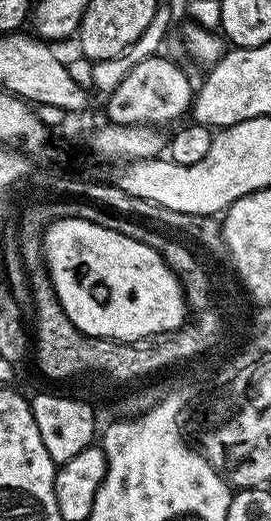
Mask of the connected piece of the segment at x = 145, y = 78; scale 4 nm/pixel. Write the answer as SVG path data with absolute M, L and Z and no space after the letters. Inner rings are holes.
M155 55L136 63L136 67L128 71L119 86L108 93L105 98L106 113L113 124L167 127L181 122L185 113L187 116L192 105L192 85L190 89L185 71L176 62L162 56Z

